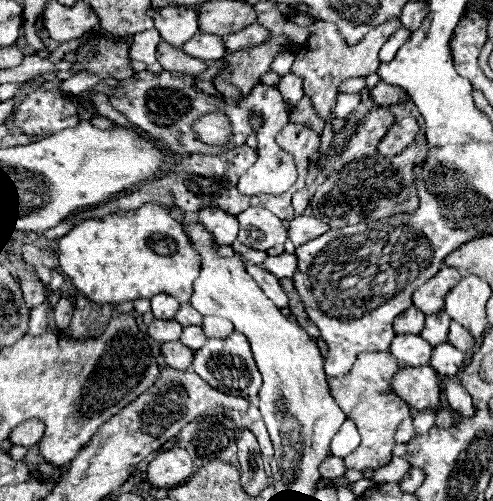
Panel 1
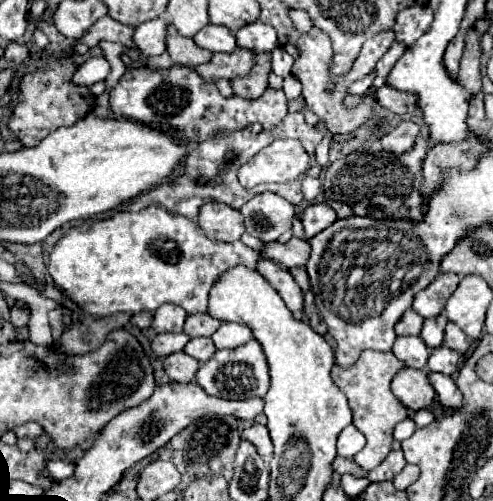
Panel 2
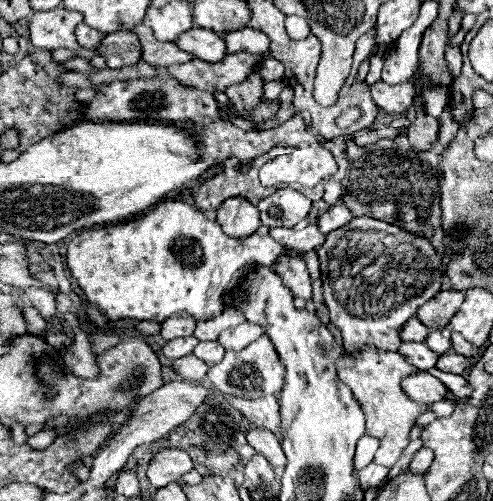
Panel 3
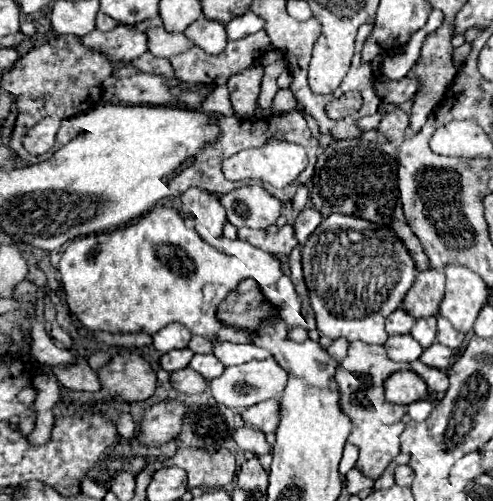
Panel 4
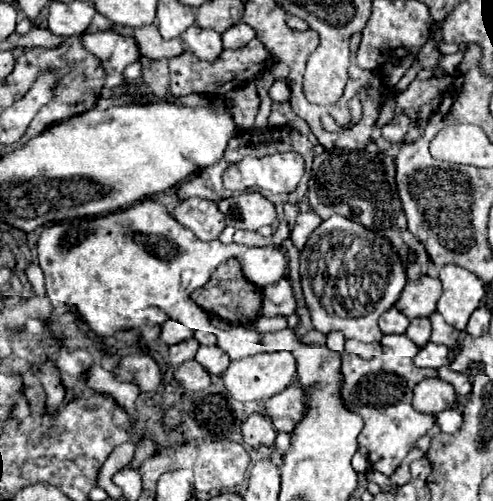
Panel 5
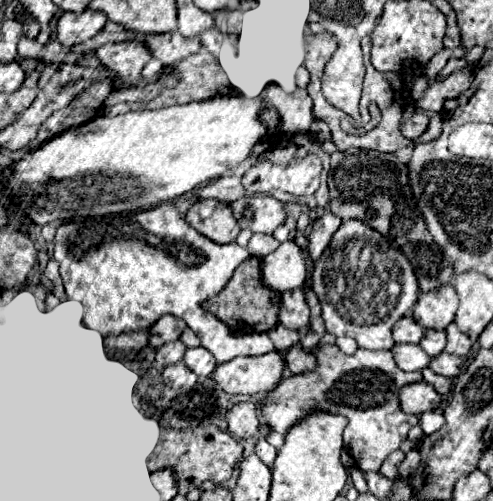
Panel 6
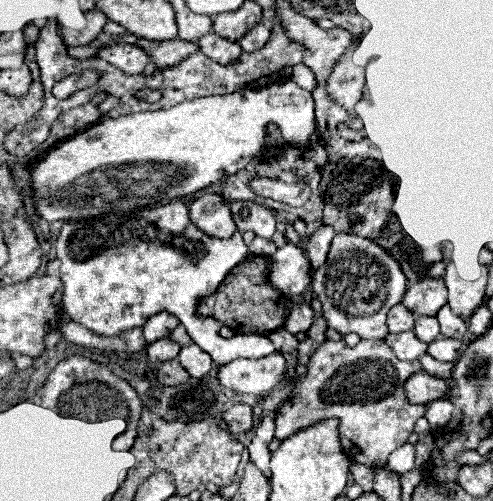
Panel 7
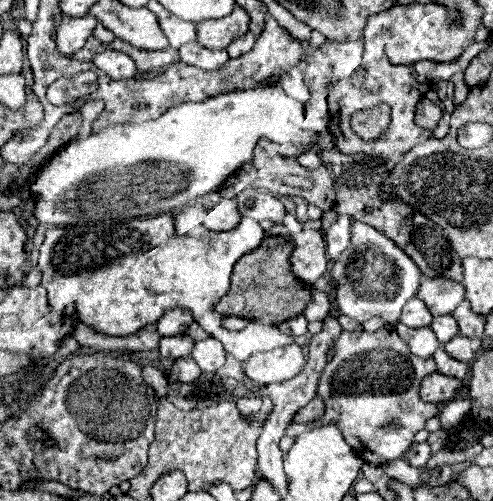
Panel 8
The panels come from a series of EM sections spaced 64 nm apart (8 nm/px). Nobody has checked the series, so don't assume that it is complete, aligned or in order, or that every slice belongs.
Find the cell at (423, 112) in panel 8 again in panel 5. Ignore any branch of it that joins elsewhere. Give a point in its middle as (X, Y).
(396, 132)

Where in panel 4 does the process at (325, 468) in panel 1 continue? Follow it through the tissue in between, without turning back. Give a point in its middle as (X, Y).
(355, 482)

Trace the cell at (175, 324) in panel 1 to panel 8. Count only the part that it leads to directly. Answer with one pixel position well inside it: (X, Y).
(181, 345)

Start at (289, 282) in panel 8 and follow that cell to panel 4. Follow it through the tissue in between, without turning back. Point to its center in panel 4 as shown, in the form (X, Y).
(245, 308)

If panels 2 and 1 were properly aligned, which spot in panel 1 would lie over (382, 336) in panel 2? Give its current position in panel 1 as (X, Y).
(379, 335)

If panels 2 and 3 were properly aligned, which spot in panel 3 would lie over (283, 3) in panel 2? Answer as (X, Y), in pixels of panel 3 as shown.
(276, 9)

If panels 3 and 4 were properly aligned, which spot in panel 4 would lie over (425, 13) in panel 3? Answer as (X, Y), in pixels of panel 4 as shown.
(433, 17)

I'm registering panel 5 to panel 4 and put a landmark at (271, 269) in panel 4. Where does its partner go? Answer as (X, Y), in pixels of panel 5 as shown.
(266, 268)

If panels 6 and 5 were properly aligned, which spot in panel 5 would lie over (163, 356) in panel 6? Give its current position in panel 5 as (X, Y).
(174, 357)

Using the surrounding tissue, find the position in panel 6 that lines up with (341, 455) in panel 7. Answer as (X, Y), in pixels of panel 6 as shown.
(341, 456)

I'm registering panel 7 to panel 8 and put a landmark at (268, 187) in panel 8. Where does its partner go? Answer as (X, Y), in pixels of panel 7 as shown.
(259, 198)

